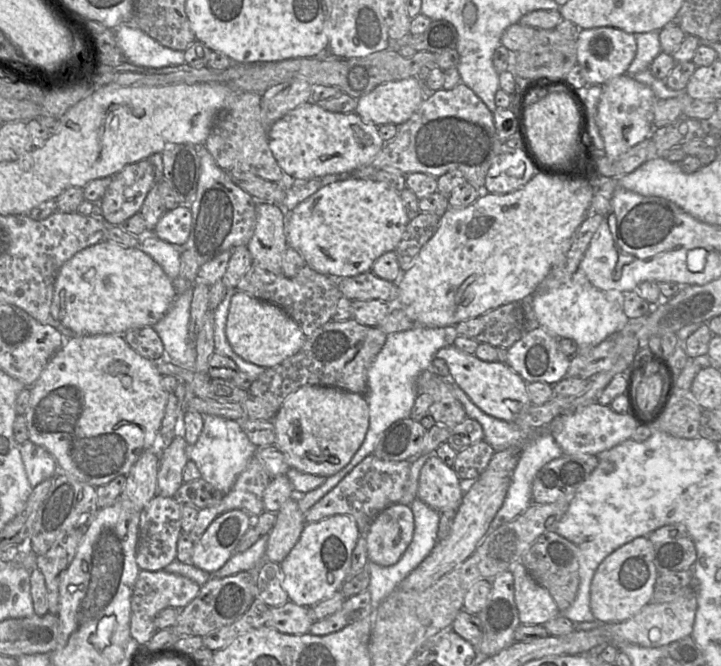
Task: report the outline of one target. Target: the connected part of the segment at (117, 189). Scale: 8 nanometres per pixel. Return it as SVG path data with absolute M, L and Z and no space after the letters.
M148 160L127 165L114 174L103 198L101 212L109 225L121 226L138 213L155 184L155 171Z

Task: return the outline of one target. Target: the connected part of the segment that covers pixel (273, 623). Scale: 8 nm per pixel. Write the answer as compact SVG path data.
M290 600L280 607L270 607L265 626L285 634L306 634L313 624L312 610Z

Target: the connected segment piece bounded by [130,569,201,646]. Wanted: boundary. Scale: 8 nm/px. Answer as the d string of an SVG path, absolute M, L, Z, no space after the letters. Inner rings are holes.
M140 570L131 598L130 634L132 639L141 646L146 644L158 631L154 624L155 616L163 609L182 609L199 593L201 586L195 581L169 573L167 571Z

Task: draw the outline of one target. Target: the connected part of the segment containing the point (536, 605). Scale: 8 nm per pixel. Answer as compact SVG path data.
M521 561L509 569L514 576L514 595L522 624L542 624L561 612L550 592L535 581Z

